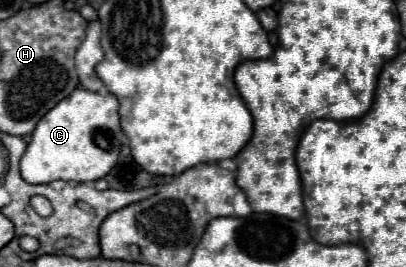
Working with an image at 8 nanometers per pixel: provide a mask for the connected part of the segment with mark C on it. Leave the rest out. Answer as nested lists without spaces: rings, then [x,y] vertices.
[[[75,88],[51,108],[33,130],[33,138],[21,158],[21,176],[29,184],[51,184],[55,180],[93,182],[111,172],[119,160],[119,100],[113,94],[99,94]]]

